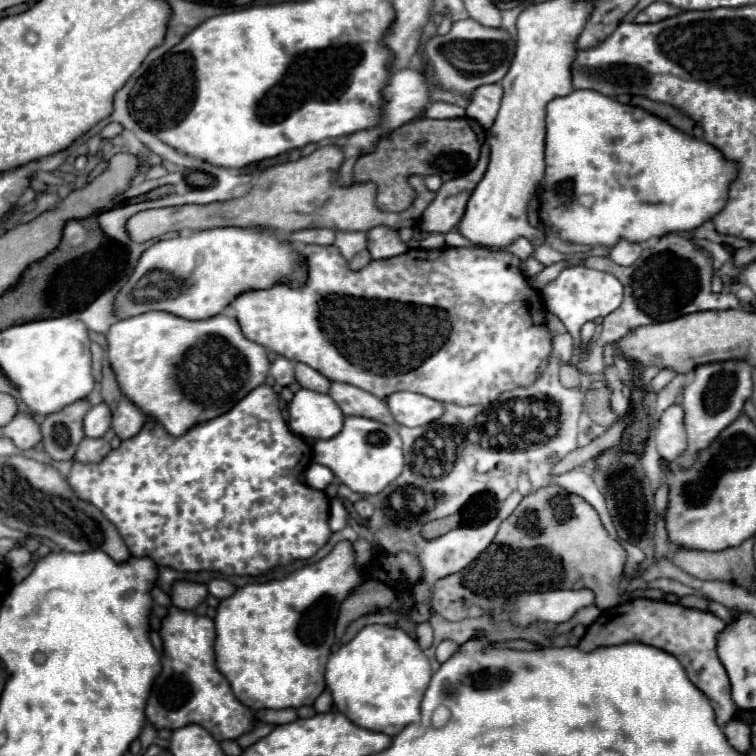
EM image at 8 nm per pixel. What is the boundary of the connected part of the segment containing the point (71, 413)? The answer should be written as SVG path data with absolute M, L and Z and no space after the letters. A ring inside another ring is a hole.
M88 400L74 402L64 410L46 416L40 426L42 446L50 460L74 460L76 448L84 438L82 418L88 412Z

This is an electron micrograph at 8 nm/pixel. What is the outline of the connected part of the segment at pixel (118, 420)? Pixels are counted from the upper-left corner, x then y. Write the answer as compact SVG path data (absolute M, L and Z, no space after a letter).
M122 398L112 416L112 430L116 432L116 436L120 440L134 438L142 430L144 424L146 424L146 416L134 404L130 404L126 398Z

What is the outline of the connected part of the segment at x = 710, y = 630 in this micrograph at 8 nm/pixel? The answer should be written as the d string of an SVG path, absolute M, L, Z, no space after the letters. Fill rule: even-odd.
M634 598L632 602L618 604L610 610L604 610L598 616L598 620L592 626L588 626L586 636L582 638L578 648L582 652L592 652L602 646L620 646L628 642L640 642L676 656L678 662L684 666L692 684L708 696L716 714L716 724L726 726L734 718L736 706L730 698L730 688L726 686L726 670L720 664L720 658L716 654L716 638L720 636L720 632L724 632L724 628L726 628L726 622L710 612L684 608L676 602Z

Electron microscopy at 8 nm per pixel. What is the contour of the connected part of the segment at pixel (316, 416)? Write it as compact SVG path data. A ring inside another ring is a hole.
M298 390L288 406L288 426L296 436L312 440L334 438L344 424L344 414L328 396L312 390Z

